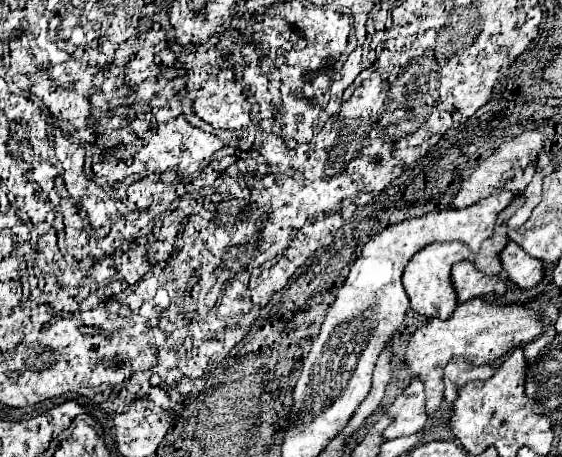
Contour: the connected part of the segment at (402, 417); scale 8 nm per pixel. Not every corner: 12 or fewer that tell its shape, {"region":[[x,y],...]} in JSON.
{"region":[[414,379],[388,407],[384,439],[422,431],[428,419],[424,381]]}

